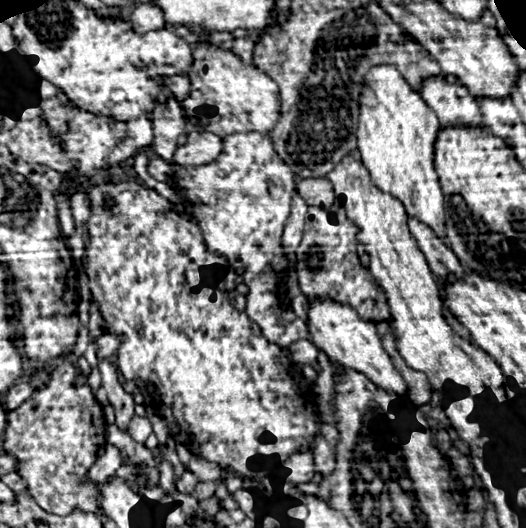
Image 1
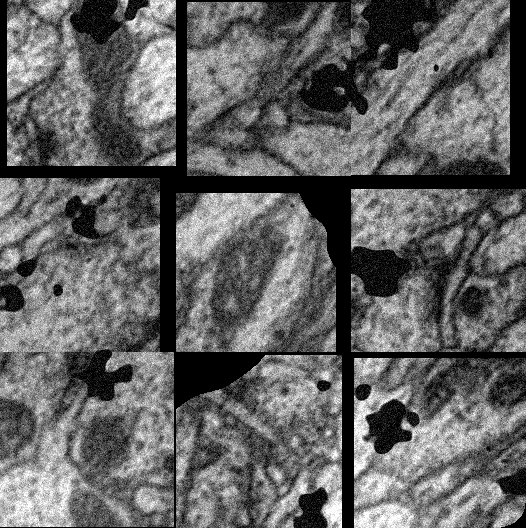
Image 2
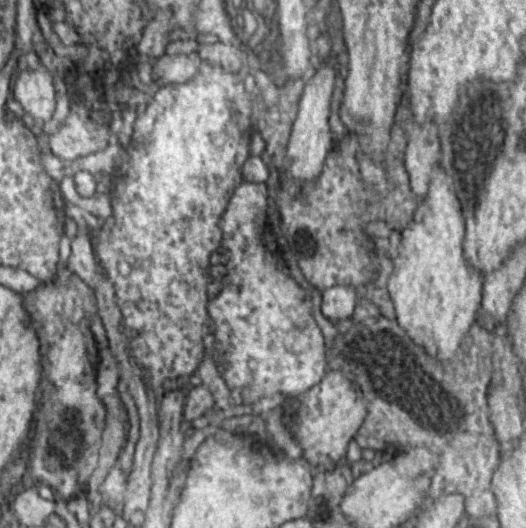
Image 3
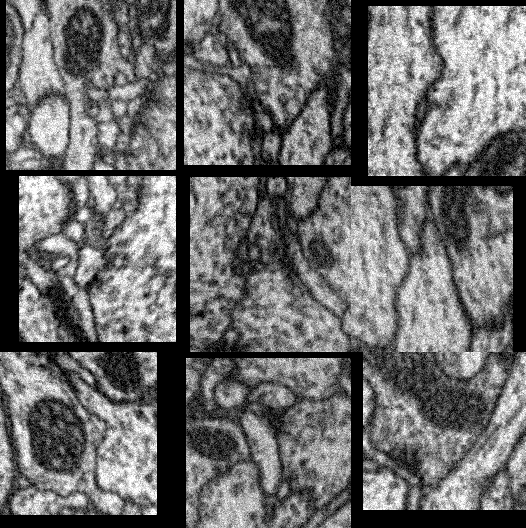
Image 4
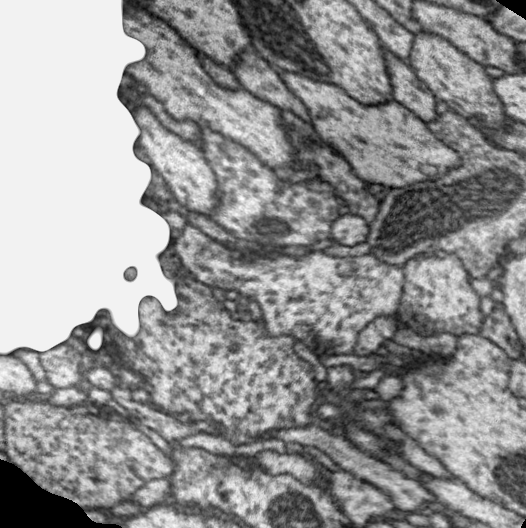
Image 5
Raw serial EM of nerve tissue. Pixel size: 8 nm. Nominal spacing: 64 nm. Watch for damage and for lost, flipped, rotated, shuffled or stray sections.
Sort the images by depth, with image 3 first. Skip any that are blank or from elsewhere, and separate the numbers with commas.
3, 5, 1, 4, 2

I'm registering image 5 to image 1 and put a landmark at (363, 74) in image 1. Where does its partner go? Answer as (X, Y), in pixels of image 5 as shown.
(459, 177)

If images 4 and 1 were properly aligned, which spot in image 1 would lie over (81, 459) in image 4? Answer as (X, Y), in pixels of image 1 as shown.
(11, 165)

